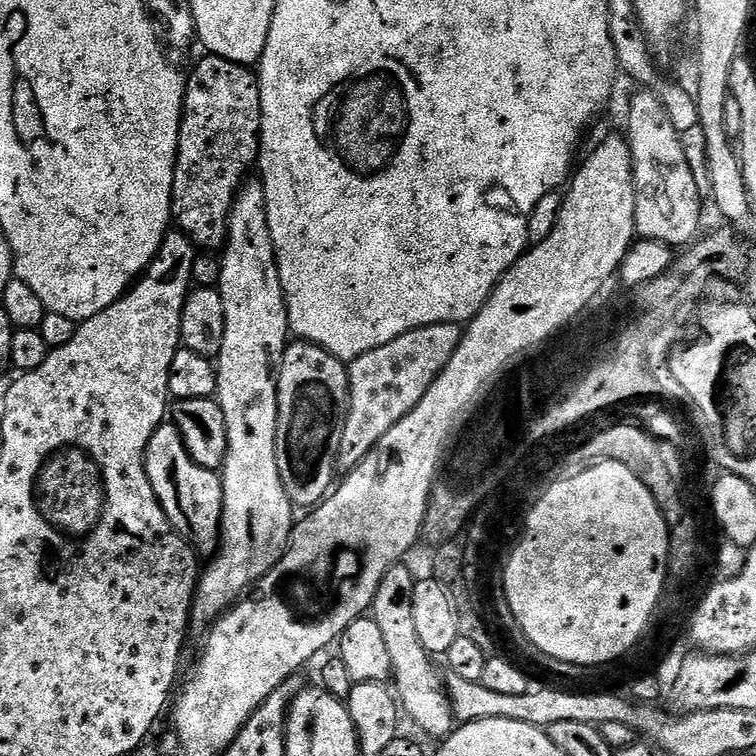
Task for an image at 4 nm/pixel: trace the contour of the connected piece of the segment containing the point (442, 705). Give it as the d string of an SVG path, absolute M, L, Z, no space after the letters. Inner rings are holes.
M403 562L396 564L383 576L370 614L381 631L382 638L386 642L386 650L390 654L391 679L396 680L394 692L403 715L407 719L409 716L426 735L447 738L454 731L452 703L448 700L448 689L444 686L442 672L436 669L437 661L432 653L426 650L426 646L422 646L415 632L413 608L415 585L416 580Z

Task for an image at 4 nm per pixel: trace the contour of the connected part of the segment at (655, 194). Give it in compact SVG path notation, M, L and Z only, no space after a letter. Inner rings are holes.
M652 91L637 92L637 96L628 104L626 131L636 183L636 231L646 240L657 240L669 246L684 246L701 231L702 185L694 180L682 150L680 134L671 125L662 102Z

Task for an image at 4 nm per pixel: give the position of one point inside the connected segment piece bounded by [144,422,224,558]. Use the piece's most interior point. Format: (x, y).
(191, 496)

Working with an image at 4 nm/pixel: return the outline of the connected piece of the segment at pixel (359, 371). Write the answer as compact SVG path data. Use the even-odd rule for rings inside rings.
M431 324L410 330L394 338L394 342L386 342L386 346L378 346L350 361L347 365L348 417L336 459L341 473L347 474L356 468L376 443L422 402L422 394L430 390L446 362L454 358L461 335L461 325Z

